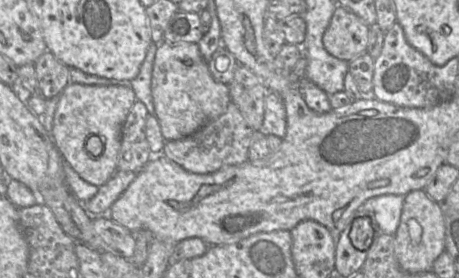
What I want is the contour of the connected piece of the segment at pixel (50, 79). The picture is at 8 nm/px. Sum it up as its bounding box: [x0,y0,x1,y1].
[34,51,71,99]

